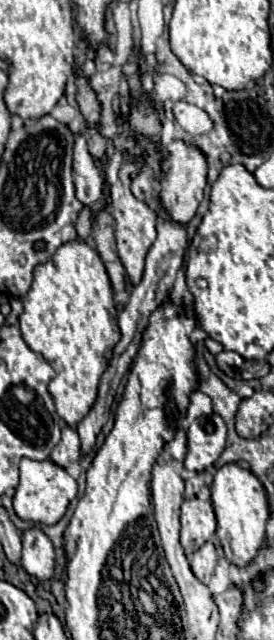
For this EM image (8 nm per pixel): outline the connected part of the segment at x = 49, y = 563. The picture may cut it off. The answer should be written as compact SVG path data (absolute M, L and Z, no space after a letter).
M40 528L22 532L22 566L38 580L48 580L54 574L54 546Z

